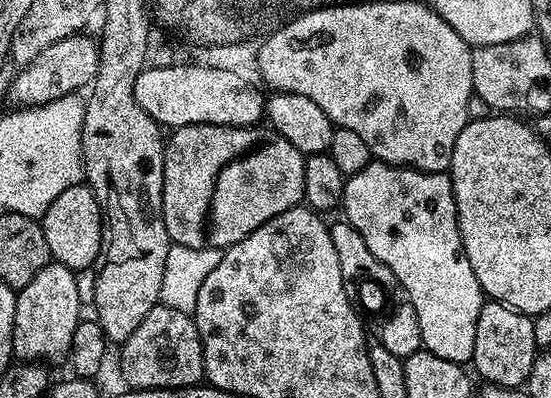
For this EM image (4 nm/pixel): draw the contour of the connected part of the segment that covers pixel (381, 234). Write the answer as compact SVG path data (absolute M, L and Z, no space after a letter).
M372 159L357 174L346 177L343 185L343 203L346 223L352 224L365 238L365 246L393 270L406 303L417 310L417 322L421 322L421 338L426 351L437 354L454 364L471 364L473 342L477 339L477 318L481 314L485 297L465 258L465 250L459 233L459 219L455 209L455 195L451 177L447 172L418 172L415 168L401 168L398 164L385 164Z

